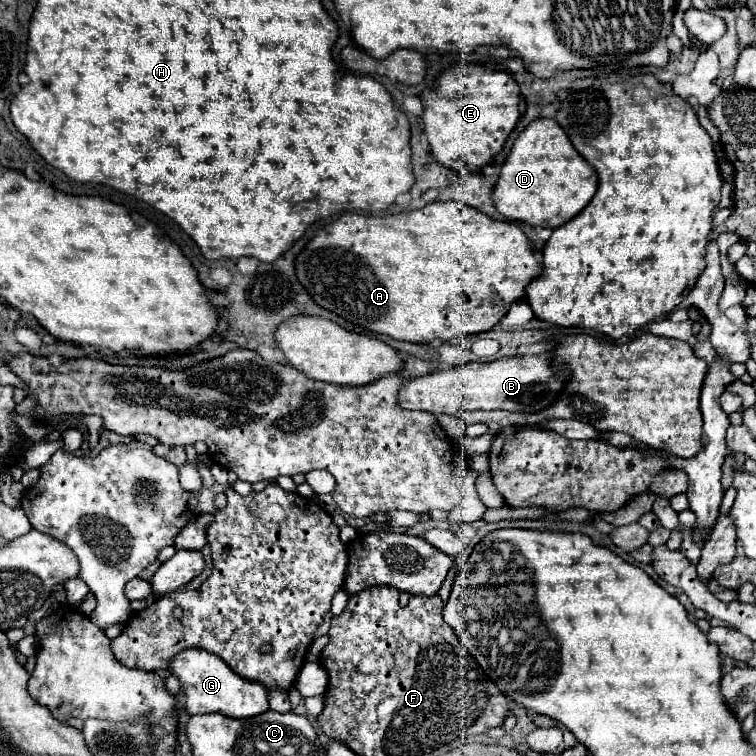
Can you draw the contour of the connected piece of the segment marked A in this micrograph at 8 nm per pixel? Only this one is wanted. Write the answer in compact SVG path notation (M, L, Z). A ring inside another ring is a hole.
M429 203L419 211L407 211L407 213L389 215L389 217L373 217L373 215L367 217L367 215L347 211L347 213L343 213L343 219L329 223L329 233L319 231L297 257L297 277L301 277L301 283L305 285L305 289L309 289L309 295L321 307L341 315L343 319L347 319L367 331L387 335L387 337L399 339L399 341L409 341L409 343L431 343L431 341L447 343L447 341L455 341L459 337L491 331L507 315L507 311L513 303L525 299L525 289L527 289L529 281L533 281L541 273L543 273L543 265L535 259L531 241L527 239L527 235L523 233L523 229L519 225L491 219L489 215L481 213L475 207L469 207L465 203Z

